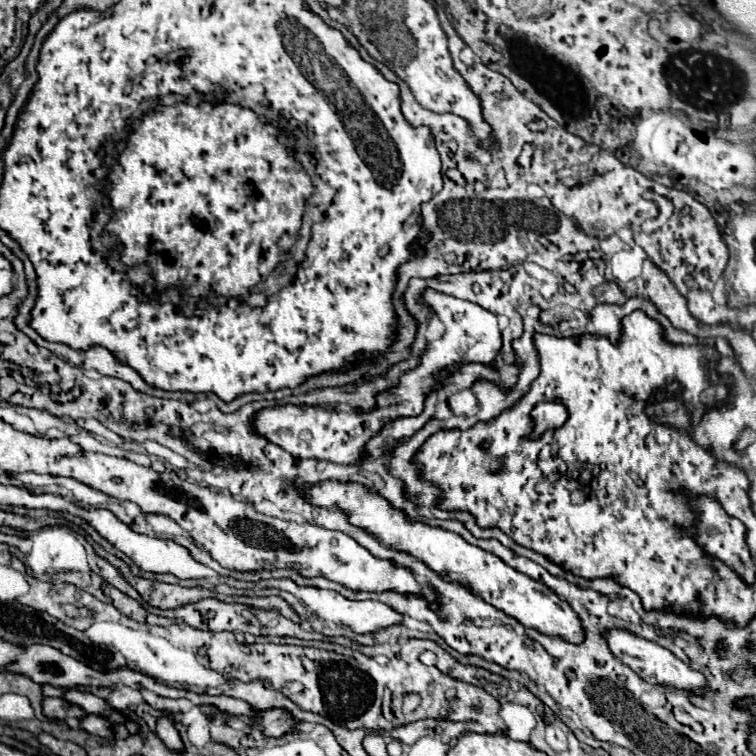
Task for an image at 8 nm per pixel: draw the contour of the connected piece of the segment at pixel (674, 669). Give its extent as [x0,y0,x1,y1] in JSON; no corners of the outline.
[607,628,705,692]

